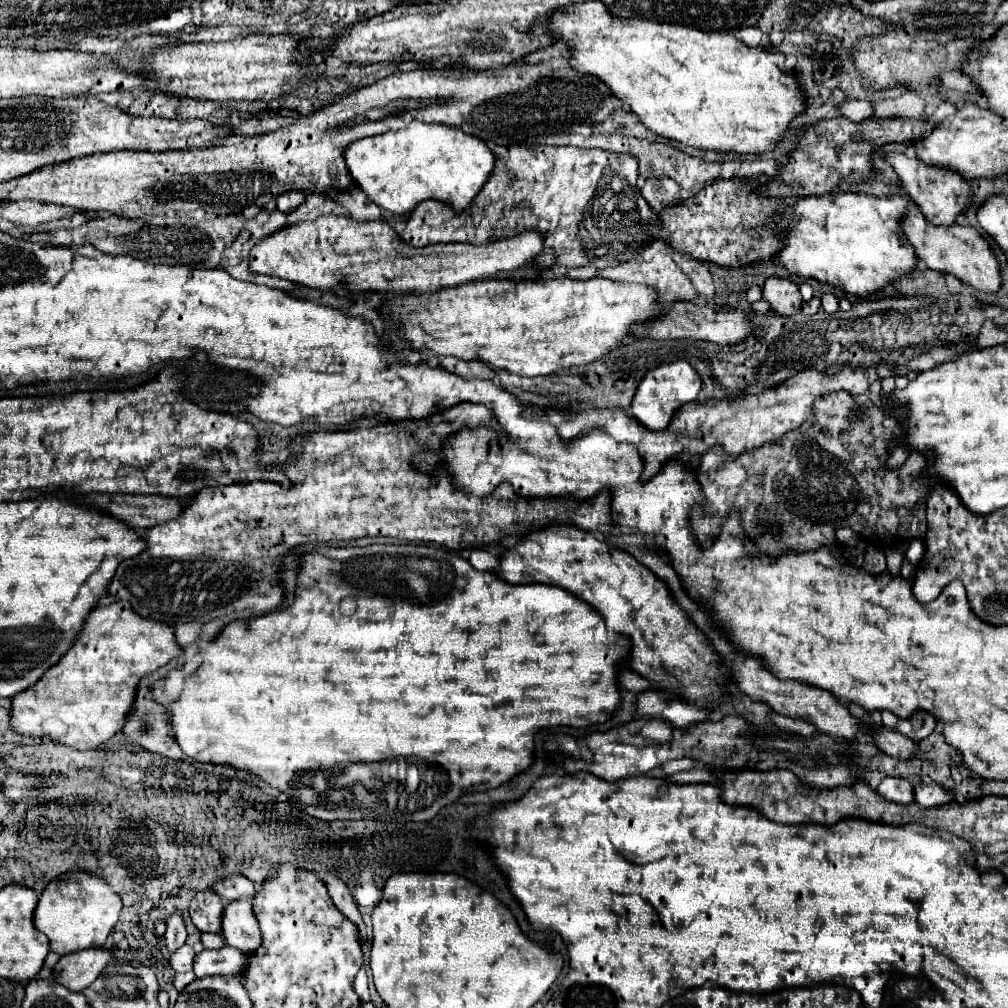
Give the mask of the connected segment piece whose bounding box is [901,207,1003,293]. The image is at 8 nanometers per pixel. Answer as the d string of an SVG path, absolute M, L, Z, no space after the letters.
M917 207L909 209L909 215L903 219L901 227L903 227L905 237L913 243L917 257L925 267L939 271L939 273L955 275L963 283L967 283L983 293L995 293L1001 289L1003 279L1001 279L999 261L997 261L989 241L985 237L981 237L981 233L975 227L959 225L959 223L949 225L949 227L937 227L937 225L929 223Z

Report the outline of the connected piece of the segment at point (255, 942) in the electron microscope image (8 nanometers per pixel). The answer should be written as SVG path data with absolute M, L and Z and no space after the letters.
M247 899L225 905L221 931L225 943L241 949L243 953L255 953L261 947L261 929Z

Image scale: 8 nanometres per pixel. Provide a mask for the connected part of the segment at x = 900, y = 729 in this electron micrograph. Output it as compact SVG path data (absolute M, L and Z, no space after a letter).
M883 711L883 725L913 741L921 741L935 731L937 719L931 713L913 713L913 717L901 719L889 711Z

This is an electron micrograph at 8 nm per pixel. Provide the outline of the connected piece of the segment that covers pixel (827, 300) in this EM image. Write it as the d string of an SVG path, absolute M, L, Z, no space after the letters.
M825 293L821 297L821 307L825 313L837 313L839 311L839 299L833 293Z

